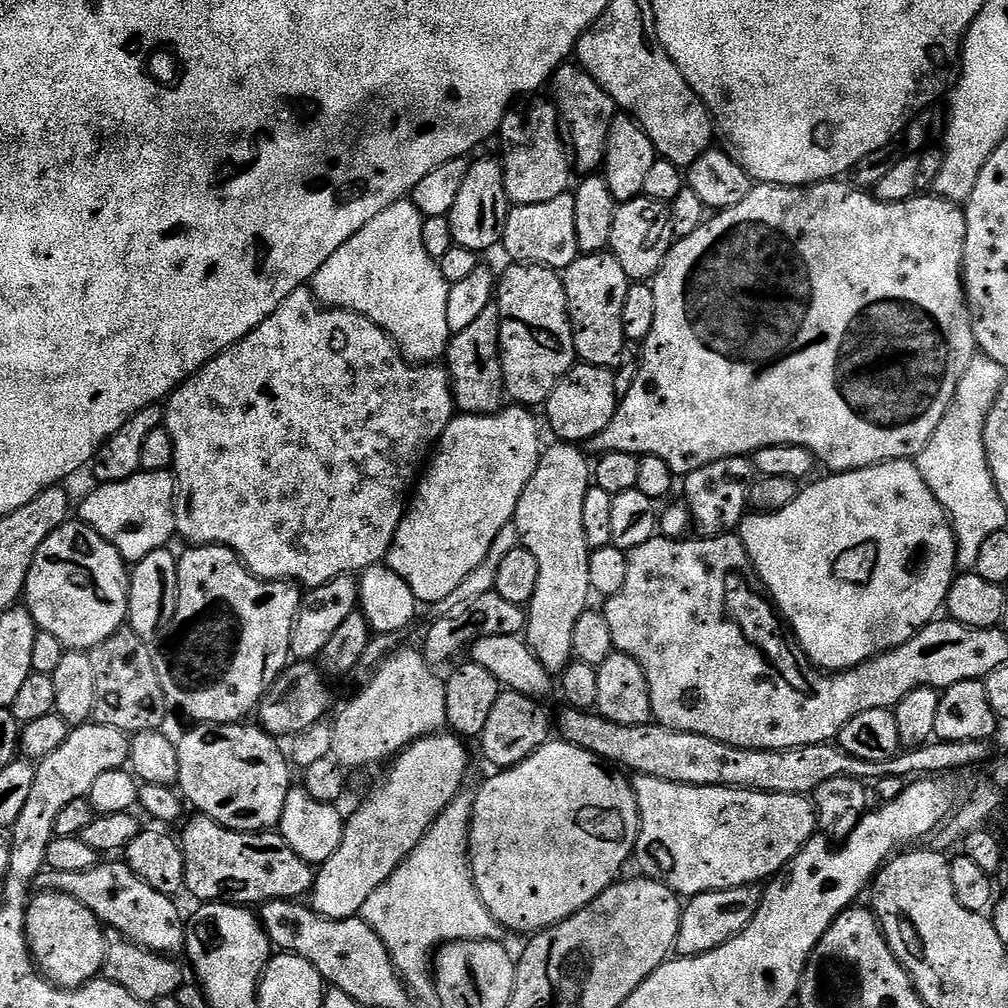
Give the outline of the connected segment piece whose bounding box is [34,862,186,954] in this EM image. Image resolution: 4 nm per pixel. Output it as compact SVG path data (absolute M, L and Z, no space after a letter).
M98 862L90 870L54 872L45 870L36 877L37 889L61 892L86 906L99 918L101 925L118 930L132 943L161 954L183 953L186 948L186 920L180 917L177 901L166 894L158 894L154 886L146 886L127 862L104 864Z

